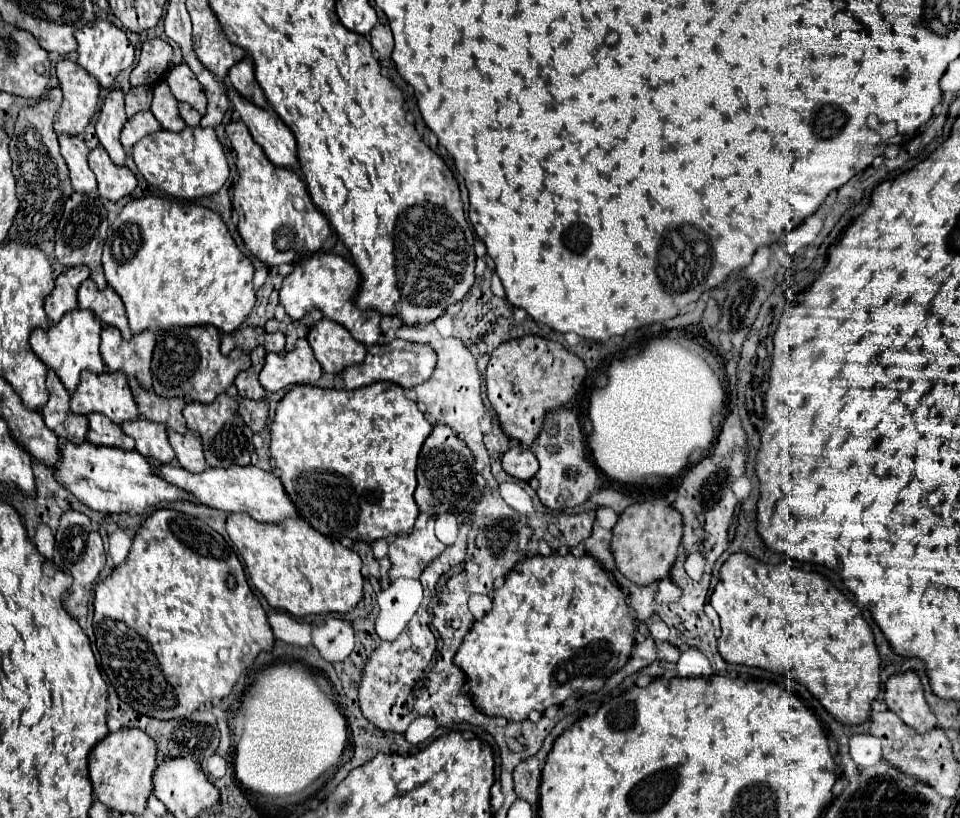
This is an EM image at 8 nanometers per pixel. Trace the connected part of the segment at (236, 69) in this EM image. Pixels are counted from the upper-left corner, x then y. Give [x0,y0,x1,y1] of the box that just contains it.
[229,58,267,108]

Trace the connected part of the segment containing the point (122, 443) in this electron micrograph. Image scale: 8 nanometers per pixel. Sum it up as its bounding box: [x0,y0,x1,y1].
[87,414,135,450]

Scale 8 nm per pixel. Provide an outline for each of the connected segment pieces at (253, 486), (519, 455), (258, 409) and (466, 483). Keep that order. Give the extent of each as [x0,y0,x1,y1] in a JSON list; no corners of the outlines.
[[157,464,299,524],[503,444,539,480],[239,400,267,432],[415,424,481,516]]

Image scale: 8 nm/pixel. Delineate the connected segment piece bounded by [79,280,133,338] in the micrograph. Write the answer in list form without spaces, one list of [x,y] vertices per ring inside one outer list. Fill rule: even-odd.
[[[85,280],[79,288],[79,308],[95,312],[103,324],[119,328],[125,338],[133,336],[125,318],[125,306],[121,302],[121,296],[109,286],[105,290],[97,290],[93,280]]]

